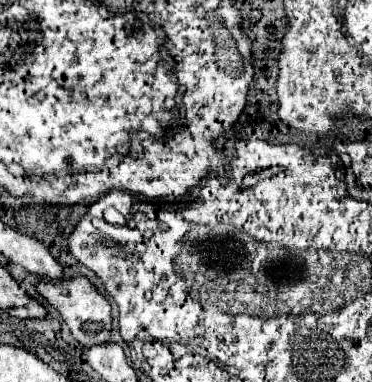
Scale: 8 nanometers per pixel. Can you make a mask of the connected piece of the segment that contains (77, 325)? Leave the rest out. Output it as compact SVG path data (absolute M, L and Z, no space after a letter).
M77 276L71 280L59 280L59 282L41 282L37 284L37 292L47 298L49 304L53 304L61 318L71 328L77 342L91 348L97 344L105 344L111 334L111 302L97 292L97 288L85 278Z

